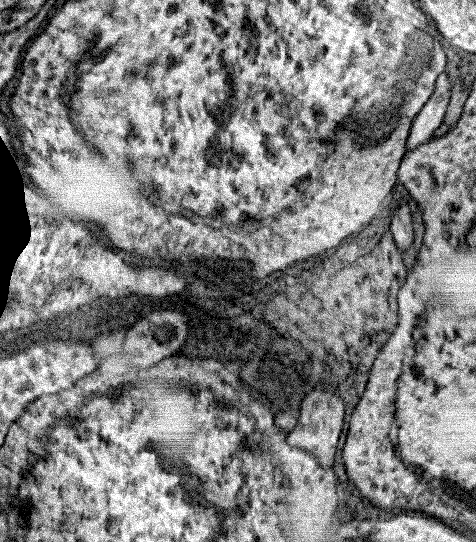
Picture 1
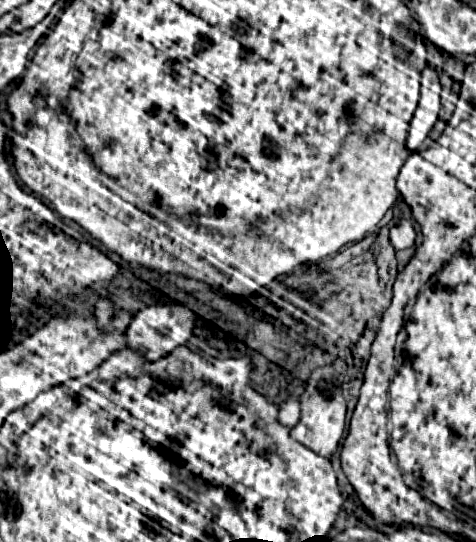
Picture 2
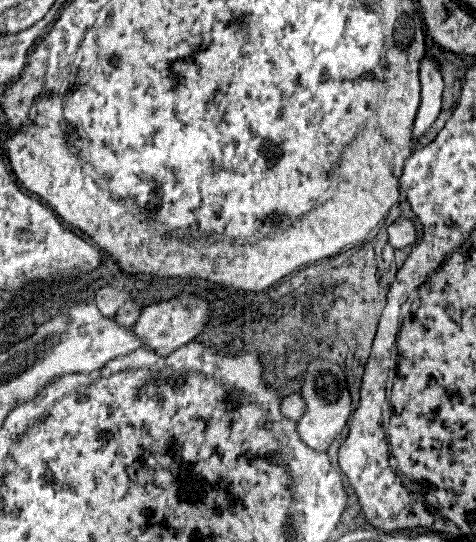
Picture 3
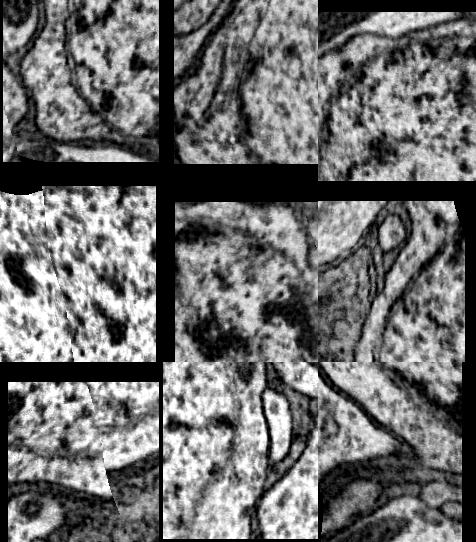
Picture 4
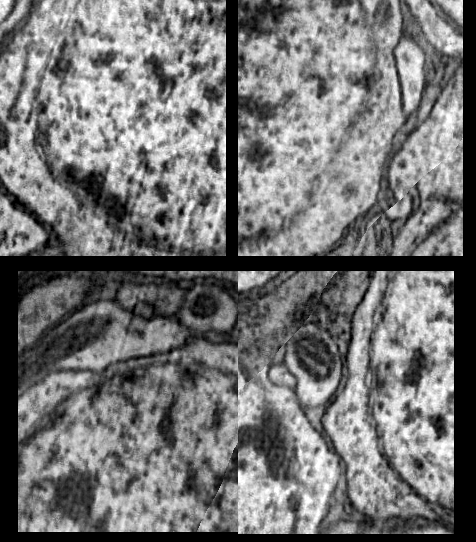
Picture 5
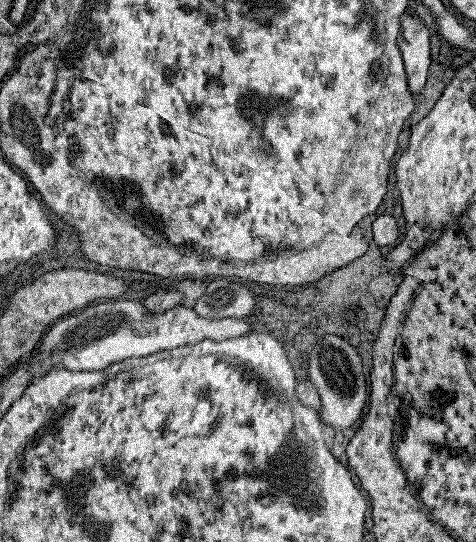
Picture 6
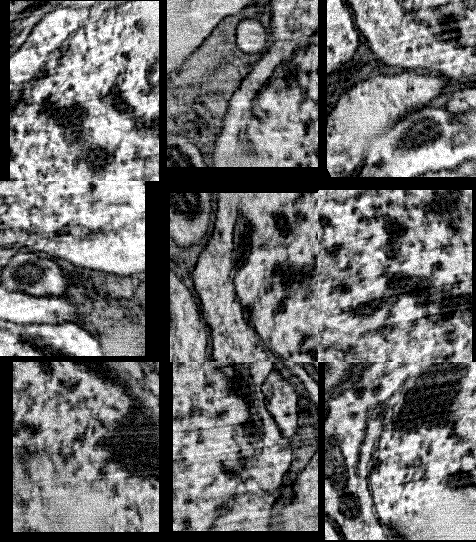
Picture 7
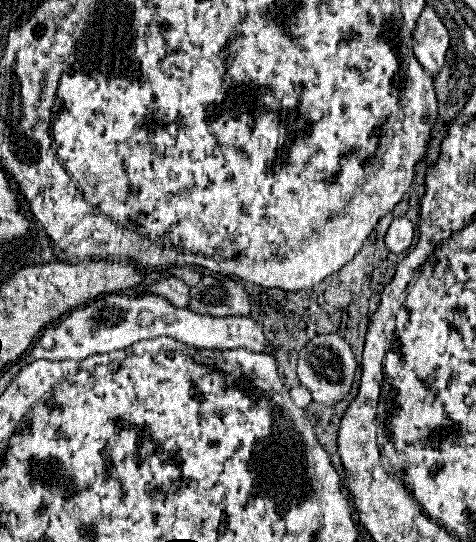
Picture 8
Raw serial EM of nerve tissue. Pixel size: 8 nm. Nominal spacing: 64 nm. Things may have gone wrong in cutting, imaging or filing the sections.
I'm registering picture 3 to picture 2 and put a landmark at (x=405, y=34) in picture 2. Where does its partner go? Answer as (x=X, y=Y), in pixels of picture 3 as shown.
(x=405, y=34)

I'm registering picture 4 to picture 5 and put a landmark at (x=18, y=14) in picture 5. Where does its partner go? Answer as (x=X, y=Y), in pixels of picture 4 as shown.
(x=215, y=12)

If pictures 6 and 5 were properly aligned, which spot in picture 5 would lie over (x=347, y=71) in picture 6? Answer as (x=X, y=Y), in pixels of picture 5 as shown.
(x=343, y=77)

